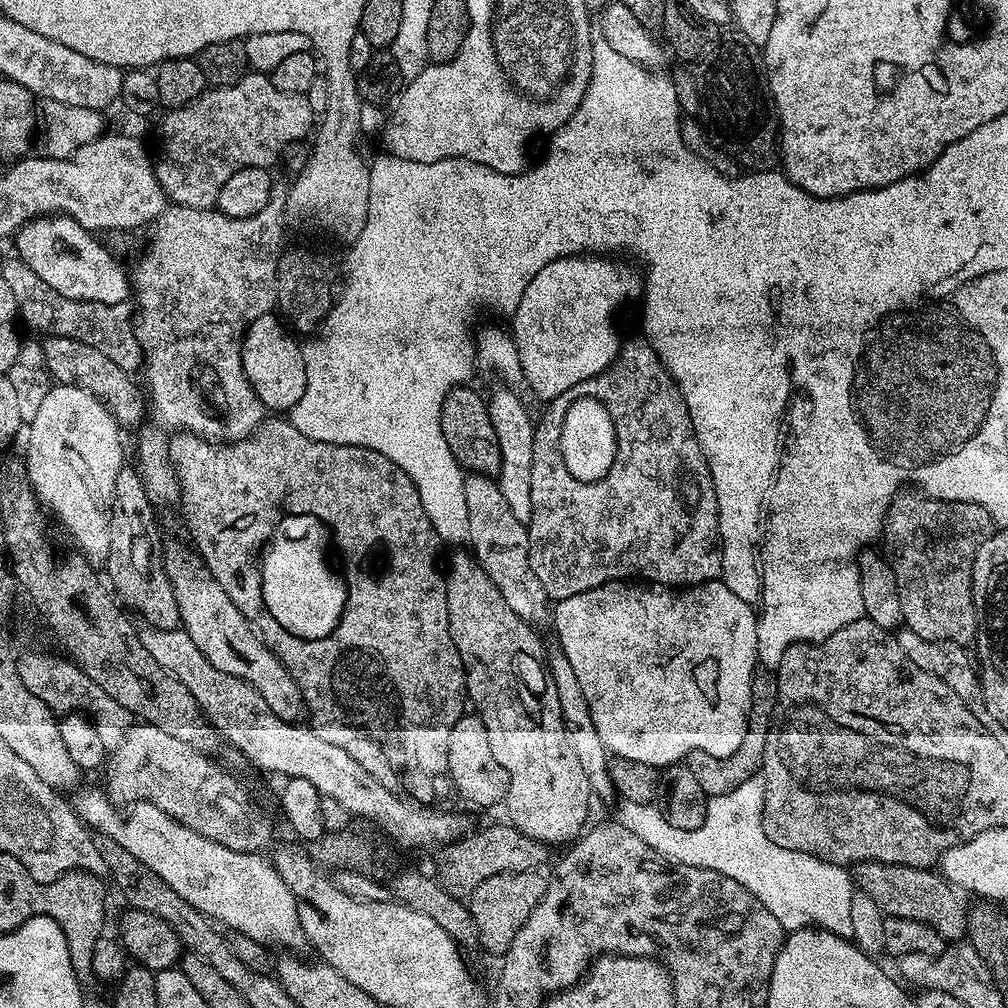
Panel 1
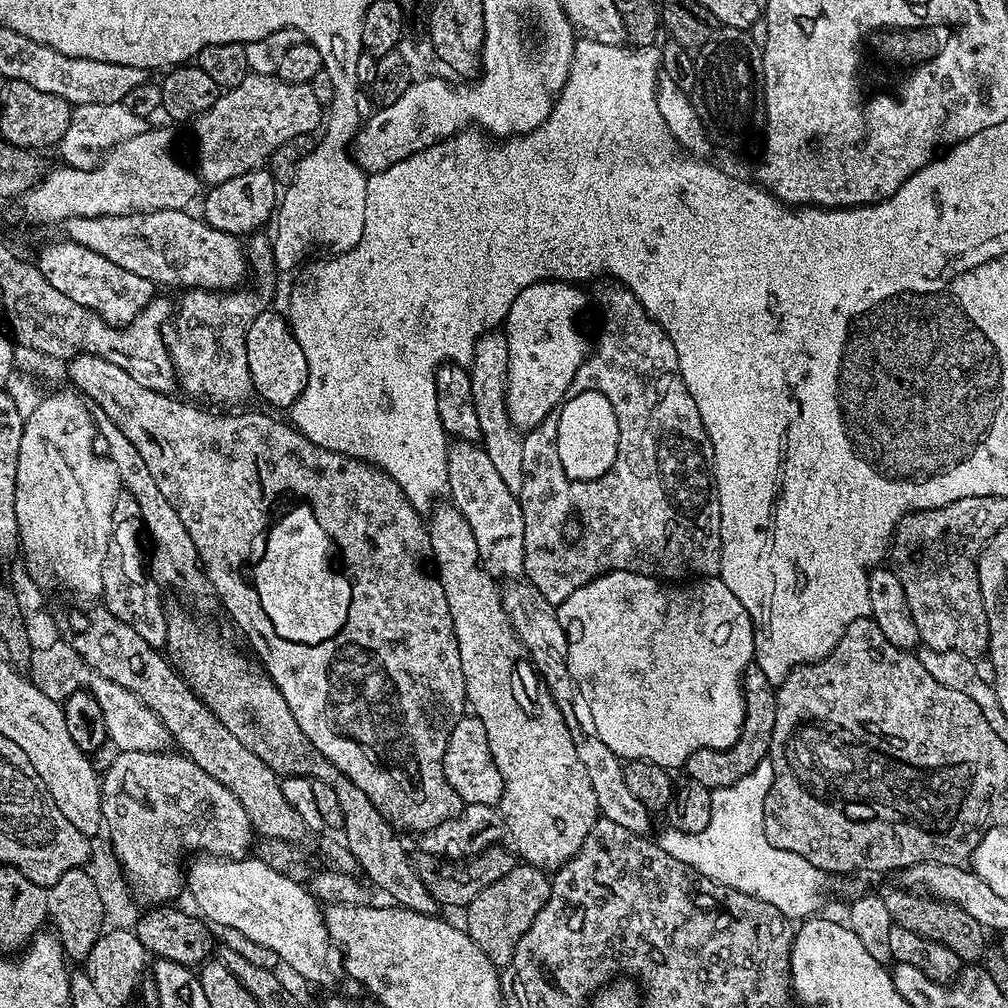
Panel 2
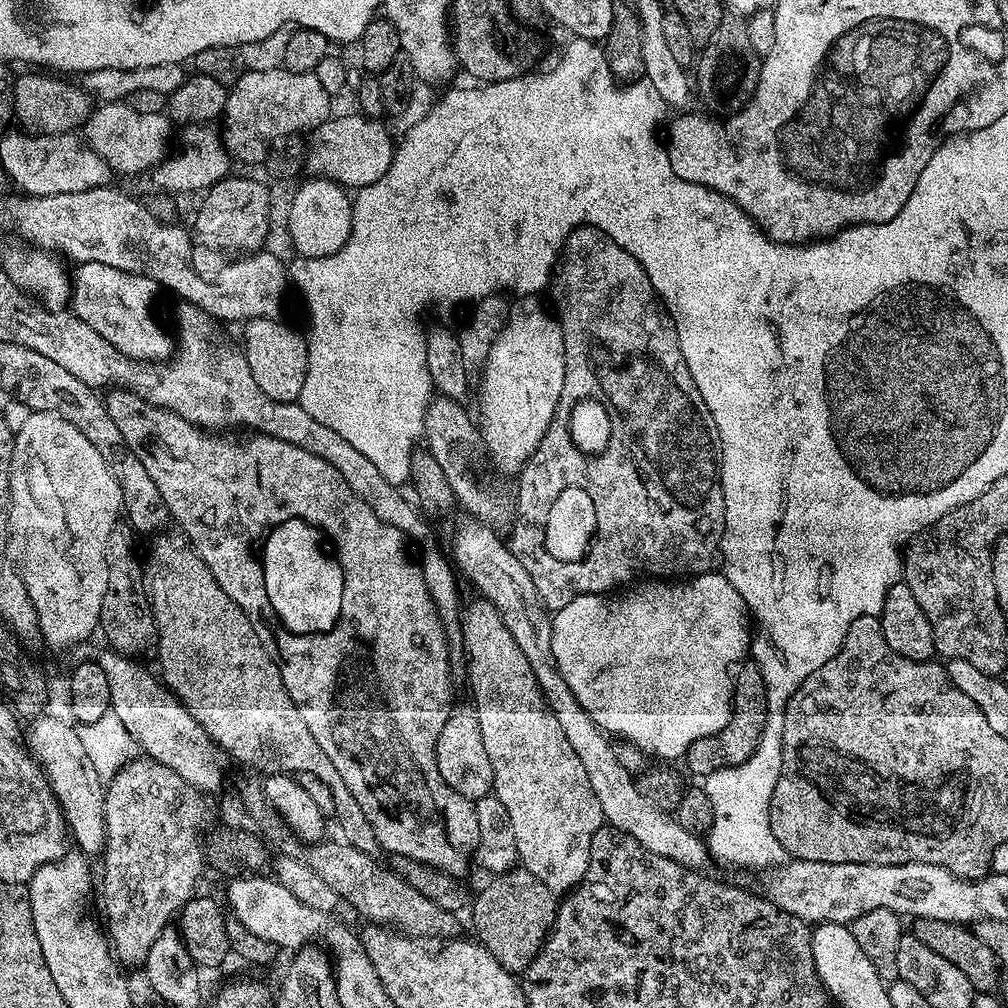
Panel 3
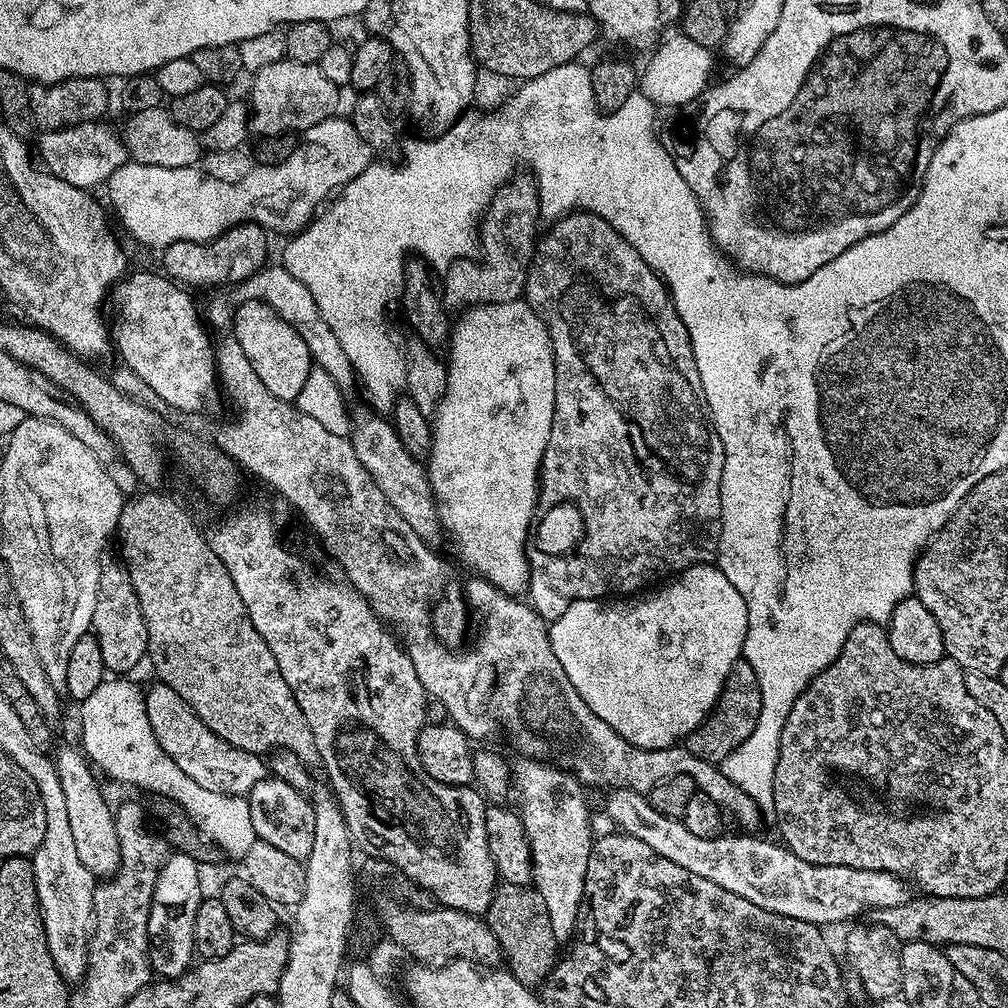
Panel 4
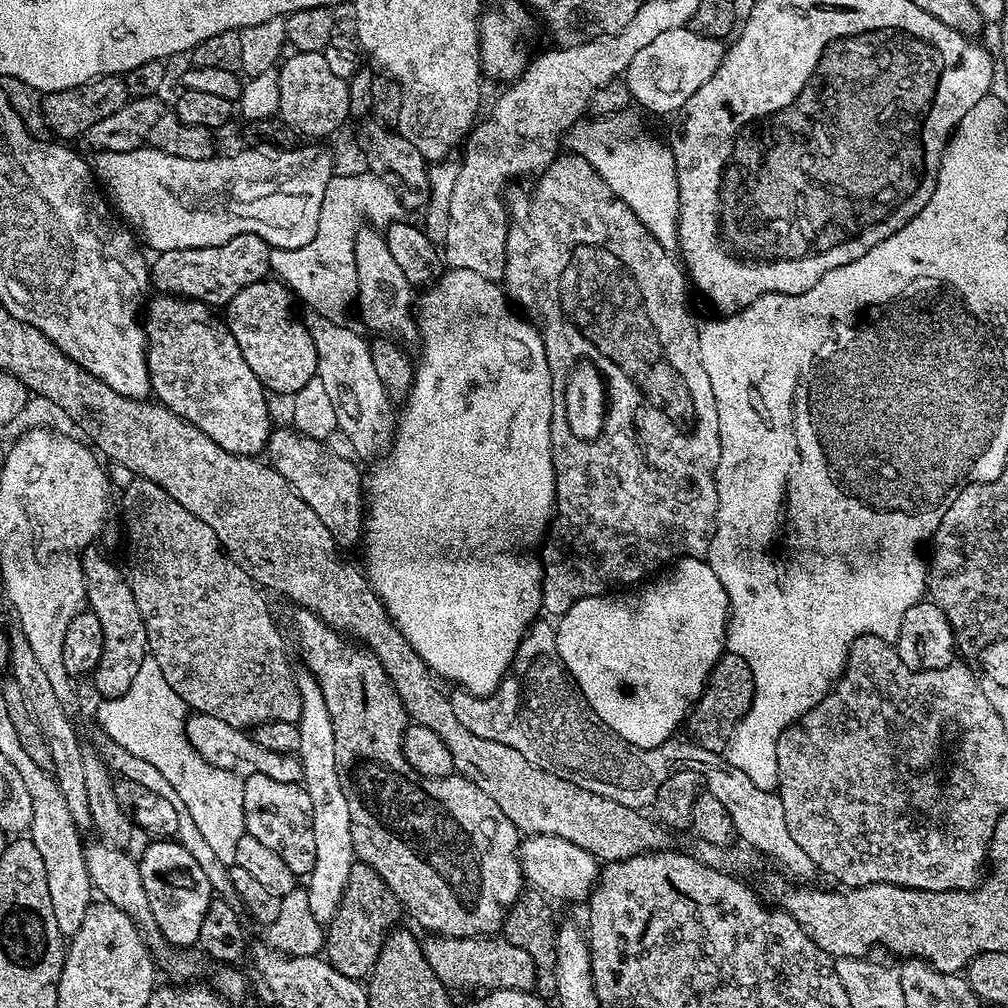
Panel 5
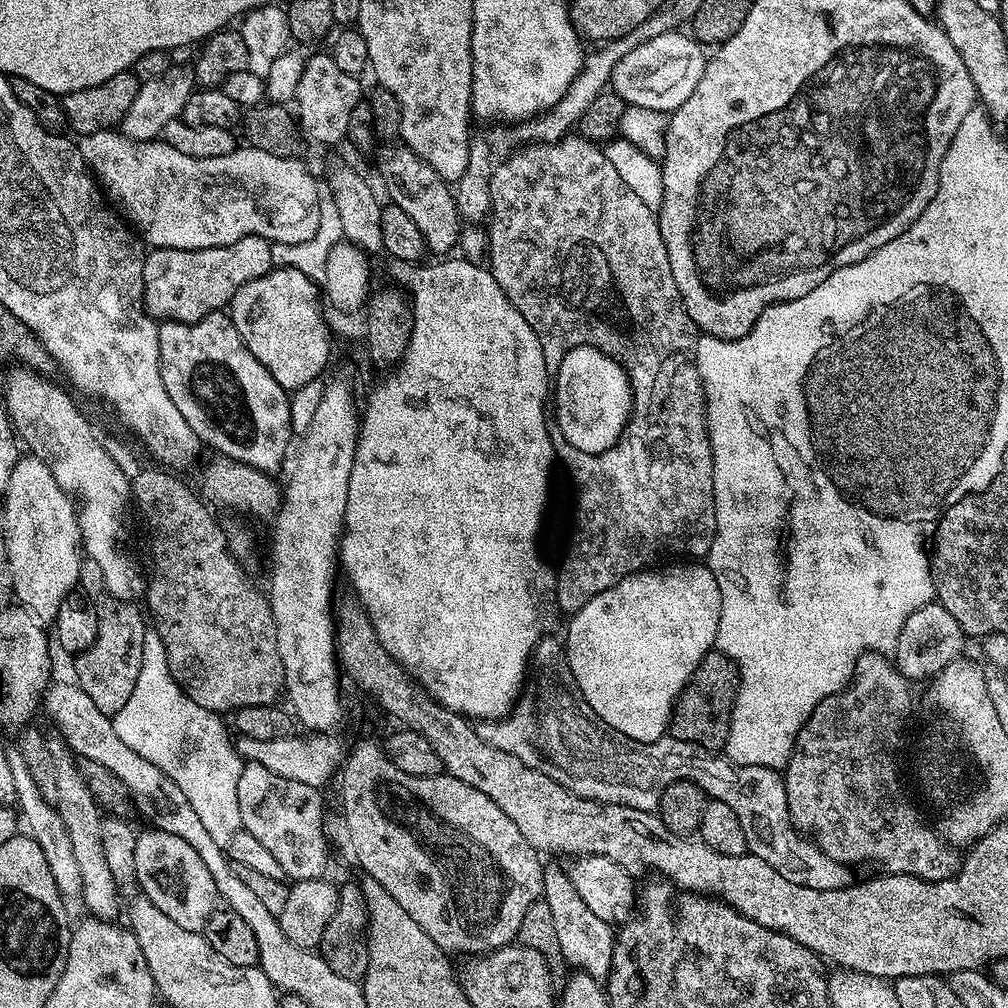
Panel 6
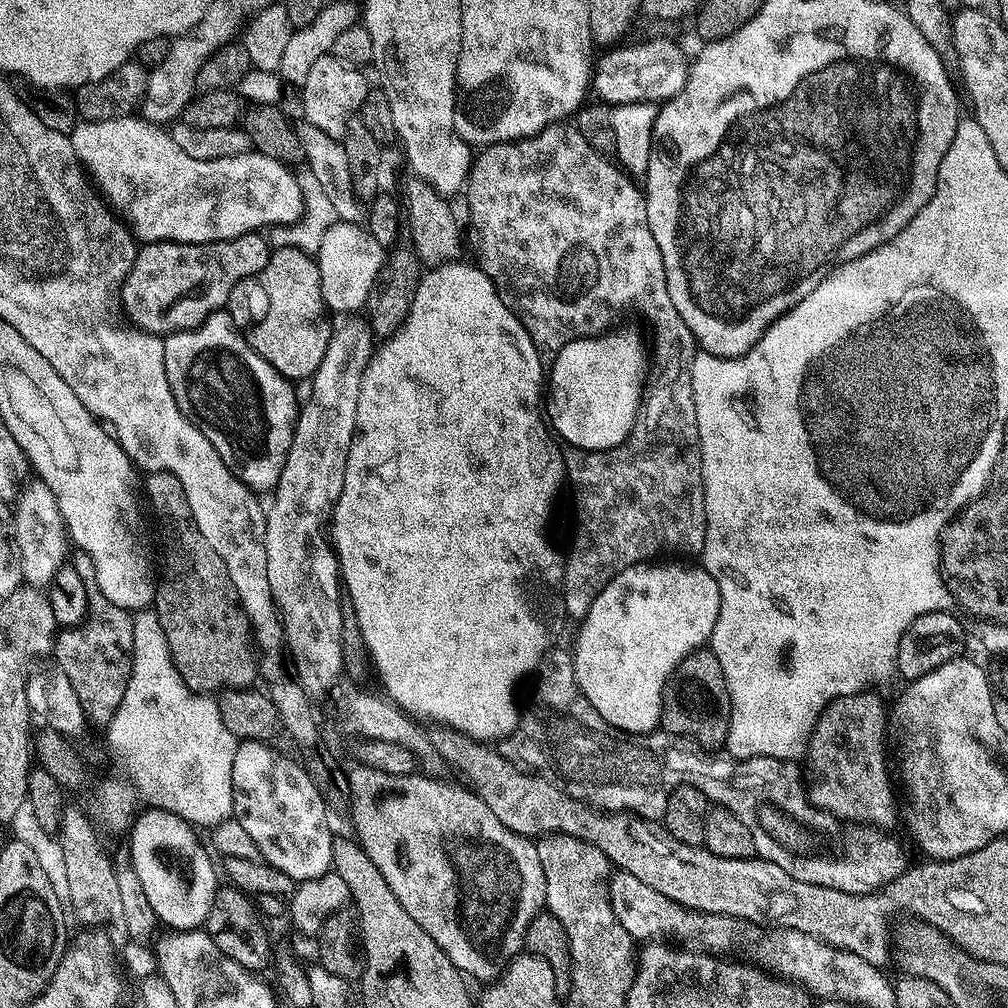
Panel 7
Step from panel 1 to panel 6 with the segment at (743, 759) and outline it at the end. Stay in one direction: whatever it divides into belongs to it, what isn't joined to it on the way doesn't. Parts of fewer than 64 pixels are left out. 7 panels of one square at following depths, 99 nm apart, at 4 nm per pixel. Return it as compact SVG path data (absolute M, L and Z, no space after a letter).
M718 650L708 652L697 666L696 673L676 698L670 721L671 735L685 745L697 744L698 747L709 748L712 752L718 751L719 748L721 751L728 742L732 711L739 690L740 672L736 663Z

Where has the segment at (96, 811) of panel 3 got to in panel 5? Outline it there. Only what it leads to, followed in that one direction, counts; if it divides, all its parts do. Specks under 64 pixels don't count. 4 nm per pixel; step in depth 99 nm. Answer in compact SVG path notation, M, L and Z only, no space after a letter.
M95 842L96 844L88 844L84 849L84 861L86 862L86 870L88 877L92 883L93 889L107 903L118 906L118 910L122 910L125 914L135 922L136 927L144 934L144 941L148 943L148 948L152 951L152 955L159 967L164 968L173 976L173 981L188 982L193 979L192 976L196 972L196 964L192 960L188 960L188 952L181 950L171 944L156 924L156 918L150 908L150 902L146 898L146 890L142 886L142 878L140 877L140 866L135 859L132 860L127 855L125 849L108 846L103 842Z

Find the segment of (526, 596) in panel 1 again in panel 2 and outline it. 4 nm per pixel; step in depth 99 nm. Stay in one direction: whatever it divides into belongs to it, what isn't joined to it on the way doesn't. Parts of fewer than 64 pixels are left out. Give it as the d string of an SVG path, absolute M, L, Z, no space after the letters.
M456 438L448 446L448 490L451 503L470 522L470 530L474 530L474 542L478 542L478 554L484 561L485 568L497 578L503 576L525 575L524 571L524 519L517 493L502 482L494 462L490 462L490 454L479 444L463 438Z

